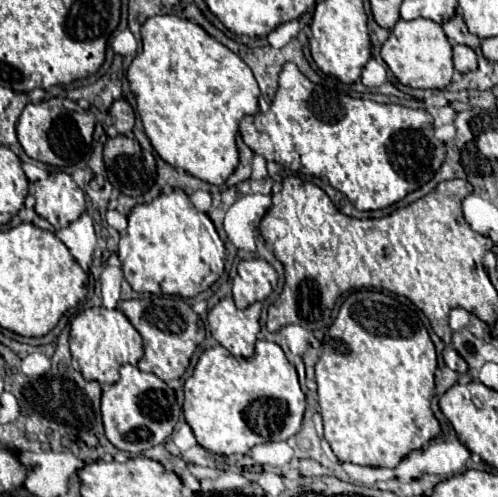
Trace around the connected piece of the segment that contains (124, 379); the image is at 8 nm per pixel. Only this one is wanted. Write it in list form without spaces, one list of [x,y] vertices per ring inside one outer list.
[[[132,364],[120,368],[120,380],[102,388],[102,420],[106,438],[120,450],[142,454],[144,450],[162,444],[174,430],[180,416],[174,390],[154,374],[140,372]]]

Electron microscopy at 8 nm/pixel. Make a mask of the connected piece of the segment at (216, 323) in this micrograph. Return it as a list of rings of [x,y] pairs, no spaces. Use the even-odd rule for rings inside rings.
[[[222,298],[207,314],[208,330],[230,354],[248,358],[260,332],[260,310],[260,302],[240,310],[232,298]]]

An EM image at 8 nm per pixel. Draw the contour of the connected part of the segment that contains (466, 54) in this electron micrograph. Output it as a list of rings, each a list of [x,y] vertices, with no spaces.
[[[454,46],[454,68],[460,74],[476,70],[476,52],[470,46]]]

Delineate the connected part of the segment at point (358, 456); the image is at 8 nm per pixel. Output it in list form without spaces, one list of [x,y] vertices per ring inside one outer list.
[[[356,290],[352,292],[340,306],[340,312],[332,326],[328,328],[324,336],[324,350],[320,354],[320,360],[316,364],[316,384],[318,384],[318,404],[320,404],[320,416],[324,420],[324,440],[330,444],[332,452],[342,462],[352,462],[358,466],[378,466],[378,468],[394,468],[404,456],[408,456],[412,450],[420,450],[424,444],[428,444],[432,438],[440,434],[440,424],[434,418],[430,410],[430,398],[434,394],[436,372],[436,348],[428,336],[428,330],[420,322],[418,314],[404,306],[402,302],[394,300],[392,296],[386,296],[382,292],[374,290]]]

